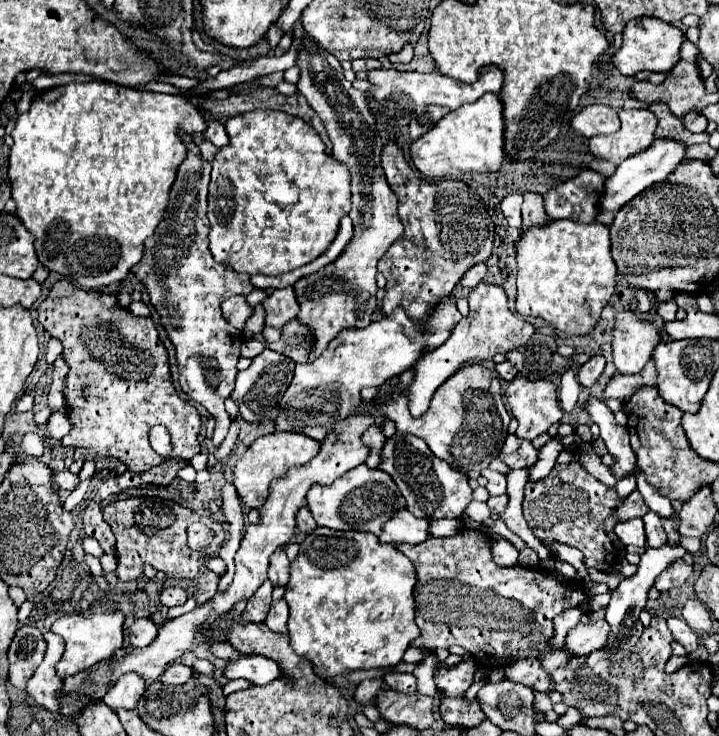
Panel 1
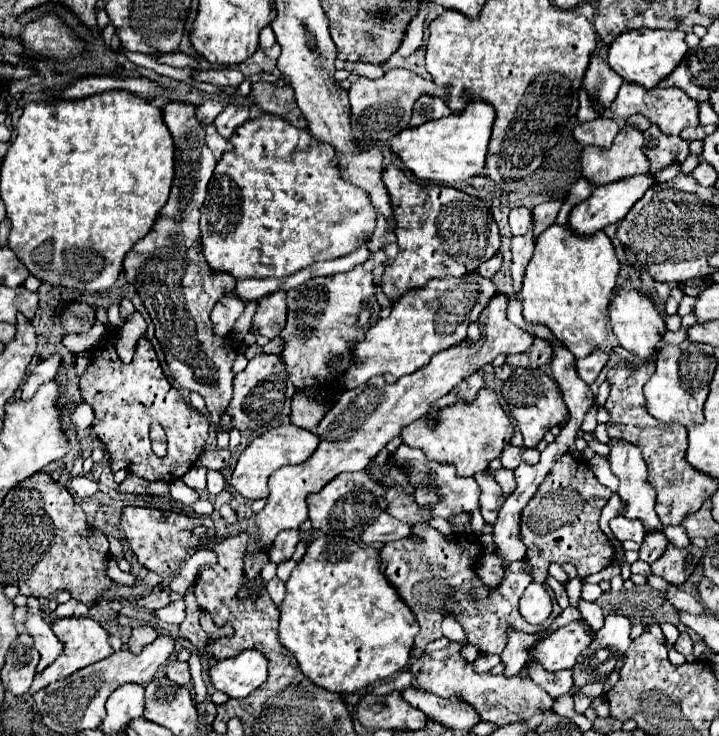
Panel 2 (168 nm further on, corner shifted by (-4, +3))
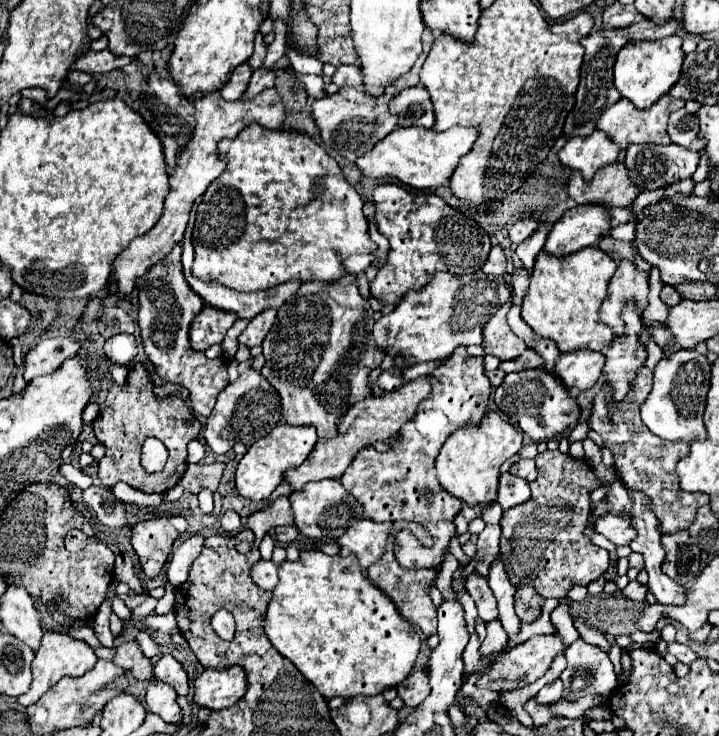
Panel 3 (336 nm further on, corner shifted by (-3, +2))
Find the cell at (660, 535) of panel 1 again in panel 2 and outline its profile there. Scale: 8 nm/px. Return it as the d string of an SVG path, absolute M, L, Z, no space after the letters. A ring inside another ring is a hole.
M662 530L646 534L646 538L642 542L642 548L640 548L640 560L648 562L648 564L656 562L664 554L666 546L668 546L668 538Z

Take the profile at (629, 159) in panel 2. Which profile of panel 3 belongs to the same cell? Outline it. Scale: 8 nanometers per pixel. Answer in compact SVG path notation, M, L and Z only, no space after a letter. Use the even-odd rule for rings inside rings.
M611 163L599 169L591 183L585 183L579 173L571 173L567 195L577 205L597 203L605 207L627 207L639 195L639 187L631 185L623 163Z

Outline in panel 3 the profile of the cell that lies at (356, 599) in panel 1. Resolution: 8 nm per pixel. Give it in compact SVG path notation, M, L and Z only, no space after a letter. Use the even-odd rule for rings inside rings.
M301 551L297 561L283 561L279 565L279 583L267 603L263 627L273 647L327 699L379 695L389 687L397 687L411 673L421 647L419 635L413 633L413 627L399 615L393 601L363 575L355 555L329 557L321 551Z

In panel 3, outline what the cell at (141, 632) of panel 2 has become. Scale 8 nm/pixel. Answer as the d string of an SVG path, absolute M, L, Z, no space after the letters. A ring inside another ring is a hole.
M129 641L129 643L117 645L115 647L113 663L117 667L121 667L123 671L129 671L139 681L149 681L153 677L153 673L151 673L153 671L151 661L143 655L143 651L137 645L137 641Z

